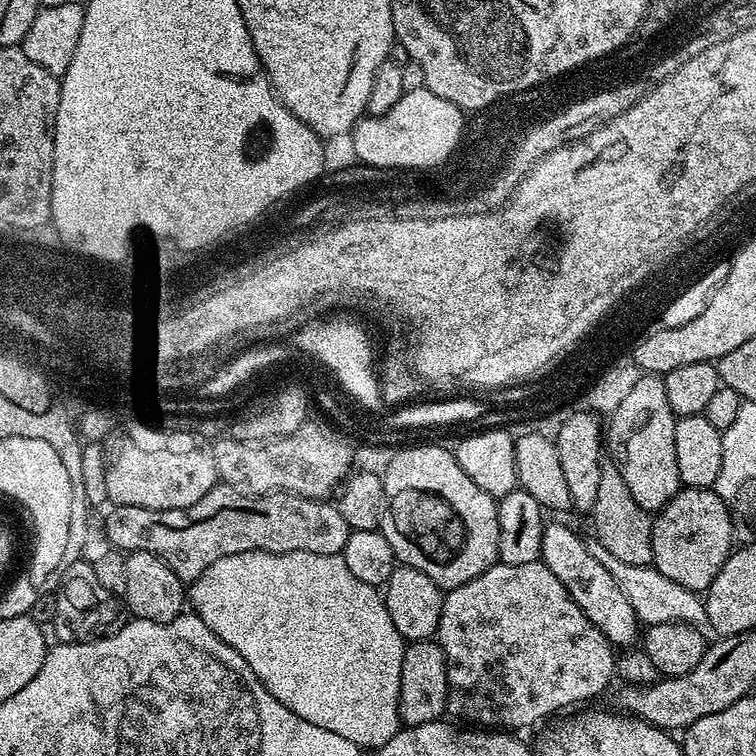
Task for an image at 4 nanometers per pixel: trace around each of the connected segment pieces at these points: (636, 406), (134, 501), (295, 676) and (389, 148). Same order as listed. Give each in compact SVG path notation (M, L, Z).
M656 374L642 376L638 382L631 387L618 408L611 412L609 424L606 424L606 452L610 455L611 463L616 465L618 474L622 474L622 482L626 490L630 490L630 498L638 506L645 508L648 513L655 514L665 508L680 491L682 485L678 474L678 457L674 454L674 426L677 422L677 415L670 410L670 402L666 402L666 386L663 379Z
M132 424L110 433L103 441L108 500L113 505L146 506L150 510L194 506L218 484L214 454L204 440L195 432L171 432L148 424Z
M243 552L242 554L230 554L226 558L218 558L218 562L214 562L210 566L206 566L204 573L196 580L191 581L186 596L190 601L191 611L200 616L202 622L206 622L206 626L210 626L210 630L214 630L214 634L218 634L218 638L222 638L222 642L226 642L226 646L238 650L238 654L242 654L242 658L246 658L246 666L250 666L250 670L254 670L261 686L270 694L274 694L274 698L278 698L278 702L282 702L282 706L294 710L294 714L298 714L298 718L306 718L306 722L314 722L314 726L322 726L322 730L330 730L334 734L339 734L341 738L354 742L362 750L380 748L386 742L390 742L390 738L394 738L396 733L400 731L402 727L400 719L400 679L402 678L402 658L404 657L406 641L402 638L402 634L398 634L398 630L394 630L394 622L390 622L390 614L384 605L383 595L373 585L362 582L362 578L354 578L354 574L350 574L350 566L346 566L343 555L327 556L326 554L306 554L305 552Z
M429 88L406 92L381 116L365 115L350 133L355 159L361 164L386 169L436 170L447 165L461 147L466 116L454 102L438 98Z

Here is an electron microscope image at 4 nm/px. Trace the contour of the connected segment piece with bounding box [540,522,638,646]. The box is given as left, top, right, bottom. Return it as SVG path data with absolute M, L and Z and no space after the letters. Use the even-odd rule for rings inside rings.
M545 523L540 560L548 567L550 574L554 574L554 578L558 578L558 582L566 586L570 598L574 598L582 614L586 614L586 618L594 622L596 629L608 639L609 644L632 646L637 643L638 619L634 608L630 606L630 602L626 600L621 590L618 590L618 585L610 576L610 571L606 570L593 555L586 552L583 539L579 535L576 537L564 524Z

